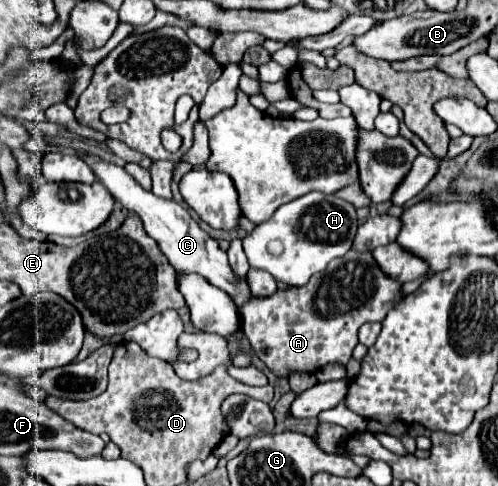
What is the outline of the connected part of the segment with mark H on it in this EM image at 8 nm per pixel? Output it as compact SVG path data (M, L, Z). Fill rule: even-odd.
M311 191L293 199L291 203L281 205L277 213L257 225L253 233L243 239L243 249L247 253L249 265L269 271L277 281L285 285L305 285L315 273L323 271L333 259L343 257L353 247L353 237L357 233L357 209L337 195L327 195L319 191ZM273 239L281 239L285 245L283 255L275 257L267 251L267 243Z

